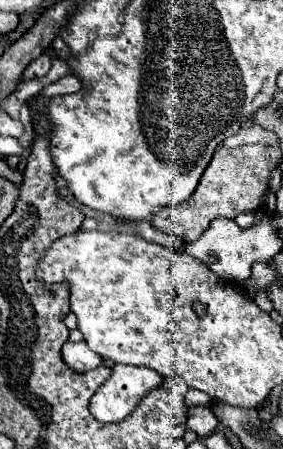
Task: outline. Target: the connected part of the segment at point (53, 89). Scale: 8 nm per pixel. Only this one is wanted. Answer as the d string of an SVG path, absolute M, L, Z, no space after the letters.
M67 75L44 87L40 91L40 94L51 98L53 96L75 93L79 91L81 87L81 82L77 77L74 75Z

